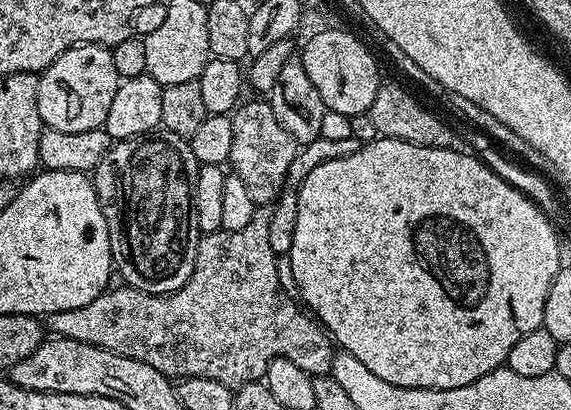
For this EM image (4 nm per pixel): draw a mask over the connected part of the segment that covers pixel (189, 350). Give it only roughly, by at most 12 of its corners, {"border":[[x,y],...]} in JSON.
{"border":[[273,205],[202,235],[171,294],[126,284],[52,335],[238,388],[333,339],[283,291]]}

